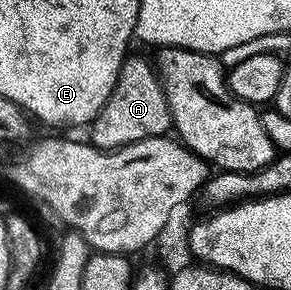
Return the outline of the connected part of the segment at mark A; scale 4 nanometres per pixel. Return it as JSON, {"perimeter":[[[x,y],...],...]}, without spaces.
{"perimeter":[[[125,57],[114,91],[96,114],[96,120],[91,122],[91,143],[100,150],[116,150],[150,136],[165,135],[172,128],[172,109],[155,64],[144,57]]]}

